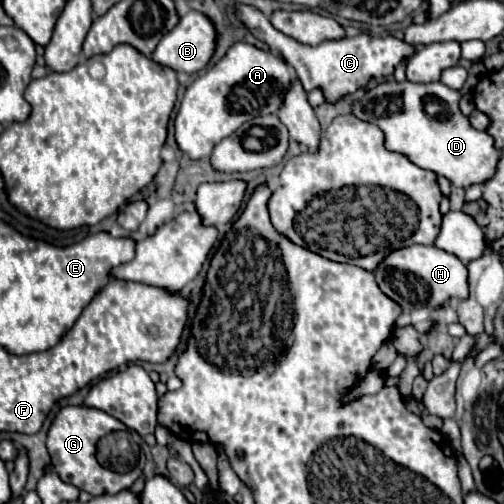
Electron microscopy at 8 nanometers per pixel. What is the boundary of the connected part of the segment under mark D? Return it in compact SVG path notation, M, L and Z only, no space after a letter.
M382 82L366 90L364 98L356 104L354 114L360 120L374 122L386 136L386 148L406 154L416 166L444 176L452 186L468 188L484 184L496 174L500 150L488 132L476 130L468 116L458 108L460 92L444 86L442 82L414 84L414 82Z

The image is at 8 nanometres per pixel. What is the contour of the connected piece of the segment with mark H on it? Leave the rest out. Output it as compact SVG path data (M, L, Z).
M412 244L406 248L392 250L374 270L374 280L378 288L392 298L404 312L420 308L438 308L444 304L446 298L466 298L468 296L468 270L454 254L448 254L436 246L420 246Z

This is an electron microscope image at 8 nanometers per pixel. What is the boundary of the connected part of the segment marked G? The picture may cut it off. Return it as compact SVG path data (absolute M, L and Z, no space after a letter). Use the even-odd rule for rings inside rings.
M66 406L62 408L48 432L48 452L52 458L52 466L54 472L68 484L76 486L78 490L86 490L92 496L102 496L102 494L116 494L120 490L130 488L138 476L142 474L142 464L126 470L126 472L114 472L114 470L106 470L98 464L96 460L96 444L102 436L108 436L110 432L116 430L126 430L124 424L120 424L116 418L108 416L106 412L100 412L96 408L88 408L88 406Z

